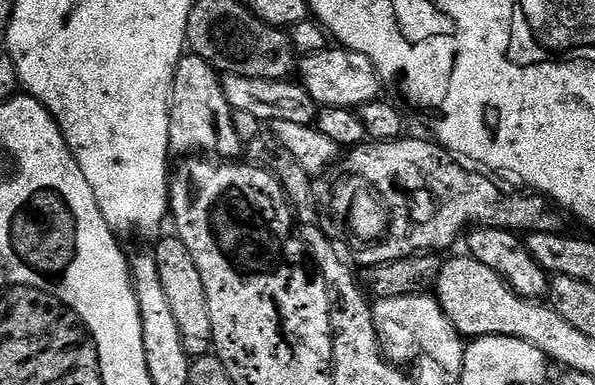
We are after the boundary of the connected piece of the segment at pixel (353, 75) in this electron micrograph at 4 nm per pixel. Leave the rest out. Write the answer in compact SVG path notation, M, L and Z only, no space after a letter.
M328 47L325 51L308 57L300 56L297 61L297 81L315 100L316 106L328 109L358 110L360 105L374 101L380 96L379 70L374 63L365 59L365 55L348 52L342 47Z

